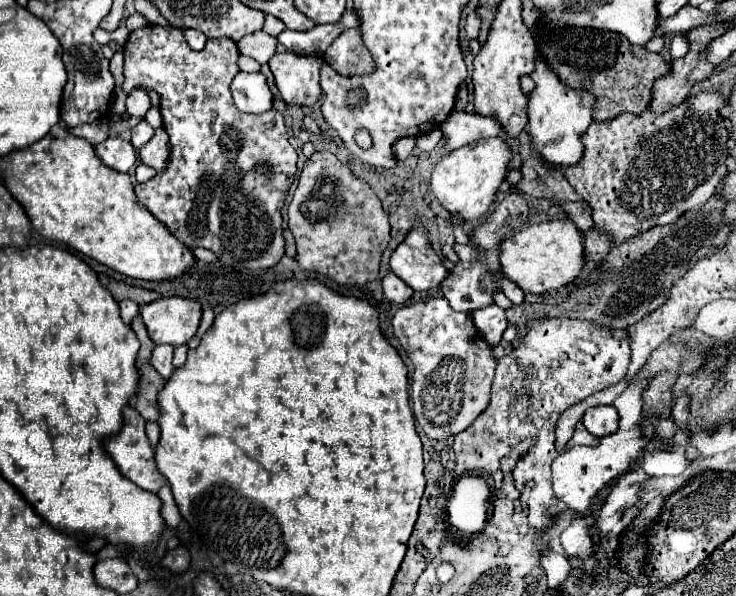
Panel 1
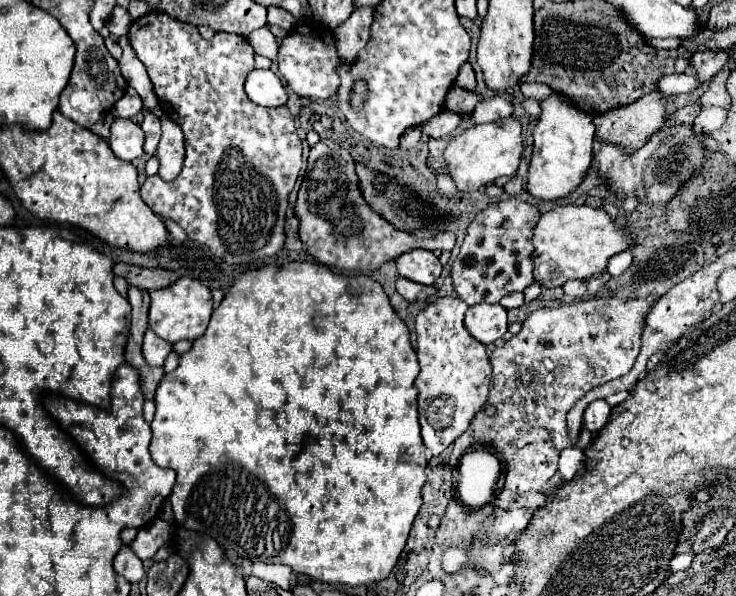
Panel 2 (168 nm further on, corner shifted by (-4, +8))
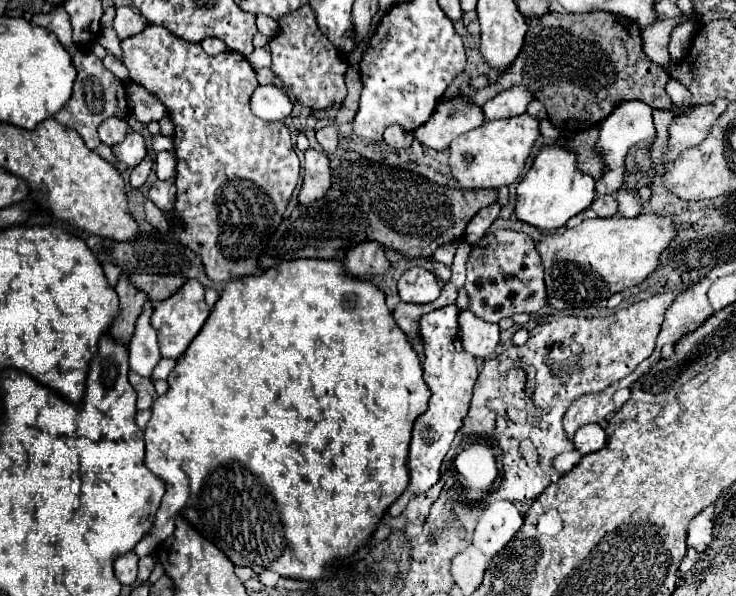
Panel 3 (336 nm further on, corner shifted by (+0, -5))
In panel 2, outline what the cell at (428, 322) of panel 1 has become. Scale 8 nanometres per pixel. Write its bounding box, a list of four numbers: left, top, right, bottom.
[415,297,491,455]

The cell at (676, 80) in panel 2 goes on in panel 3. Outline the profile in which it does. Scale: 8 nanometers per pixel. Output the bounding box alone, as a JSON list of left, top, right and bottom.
[595,100,657,196]

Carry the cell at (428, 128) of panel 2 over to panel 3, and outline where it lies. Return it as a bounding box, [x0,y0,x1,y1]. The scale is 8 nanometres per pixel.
[413,96,485,150]

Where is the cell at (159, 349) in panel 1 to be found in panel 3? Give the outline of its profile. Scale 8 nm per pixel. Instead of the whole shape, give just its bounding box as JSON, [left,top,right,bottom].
[129,300,161,376]

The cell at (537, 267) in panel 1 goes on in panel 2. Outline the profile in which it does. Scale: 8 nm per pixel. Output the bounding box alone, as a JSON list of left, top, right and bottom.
[533,205,633,287]

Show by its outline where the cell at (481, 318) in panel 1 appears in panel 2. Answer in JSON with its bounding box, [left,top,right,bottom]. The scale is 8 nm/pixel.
[465,303,509,345]

